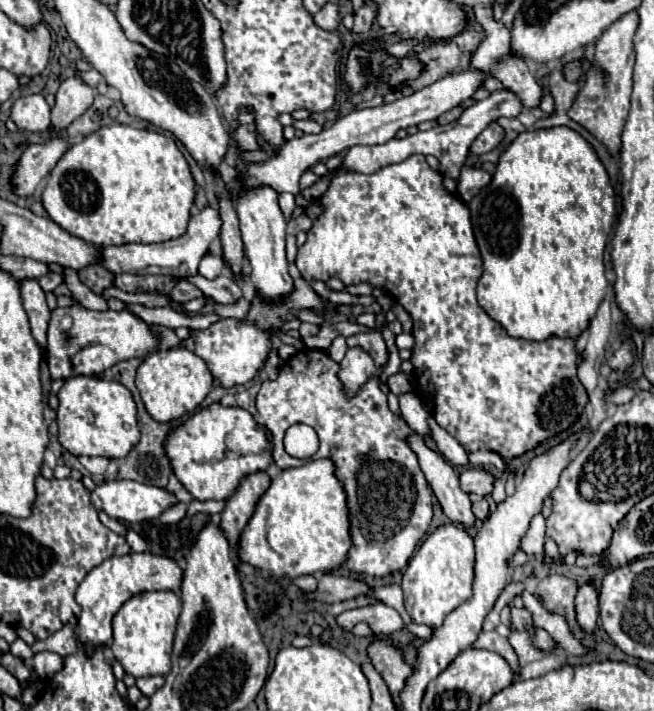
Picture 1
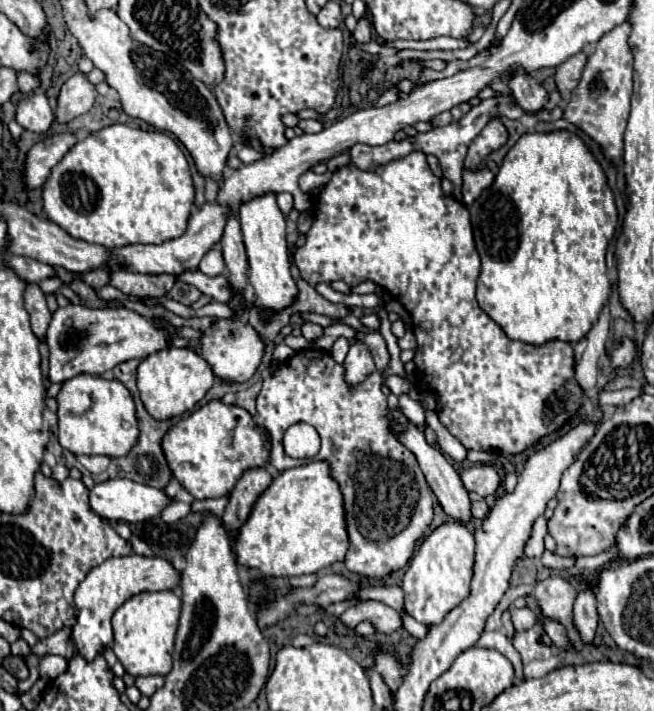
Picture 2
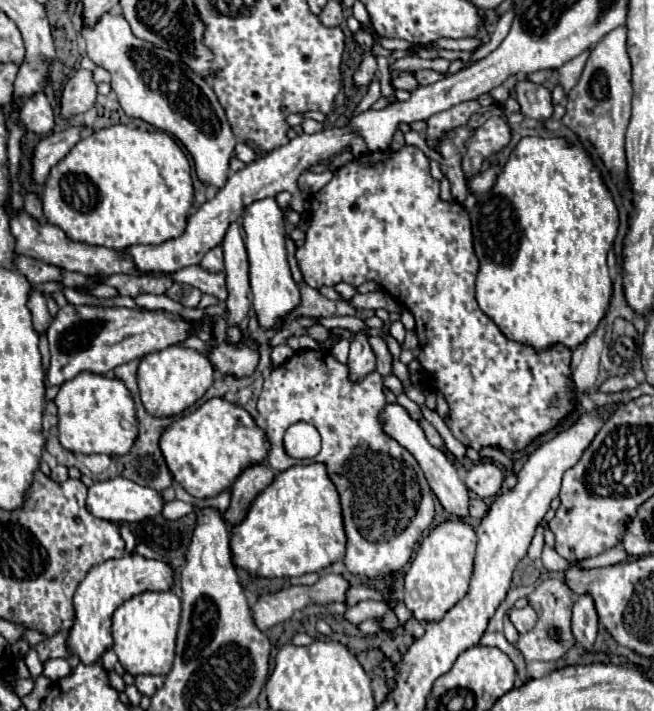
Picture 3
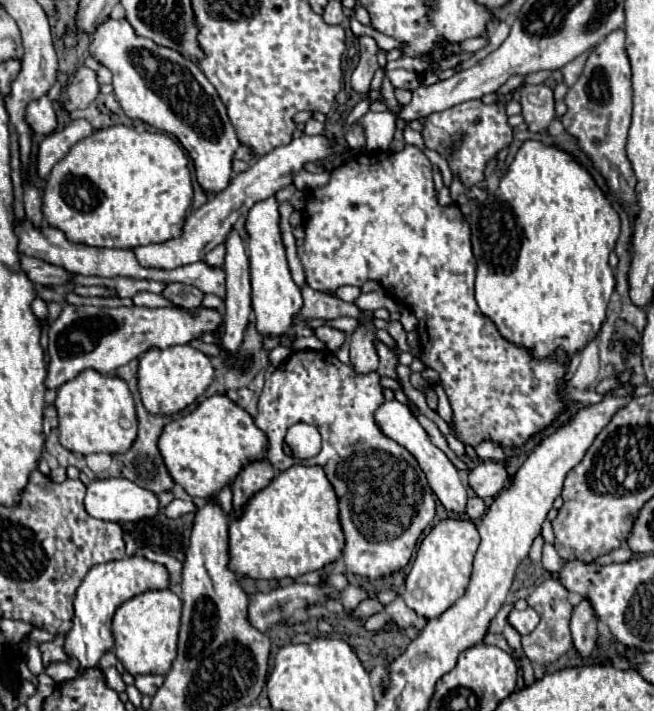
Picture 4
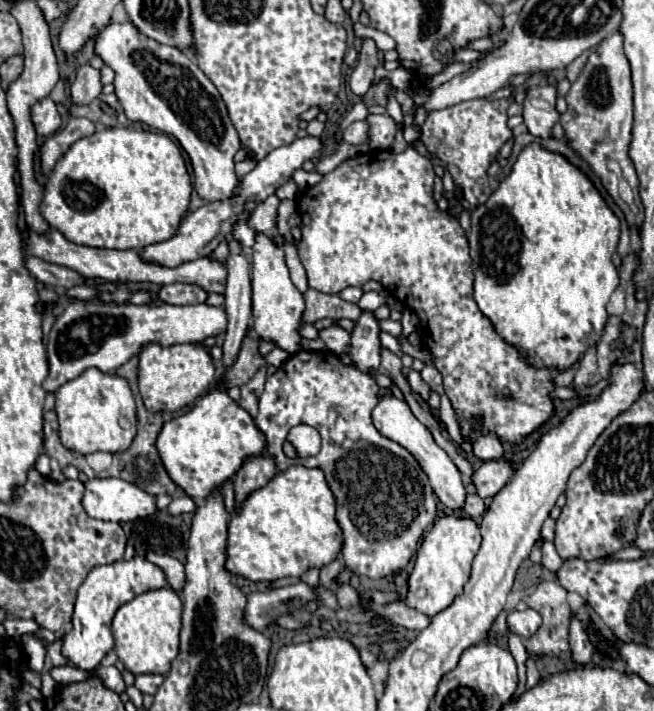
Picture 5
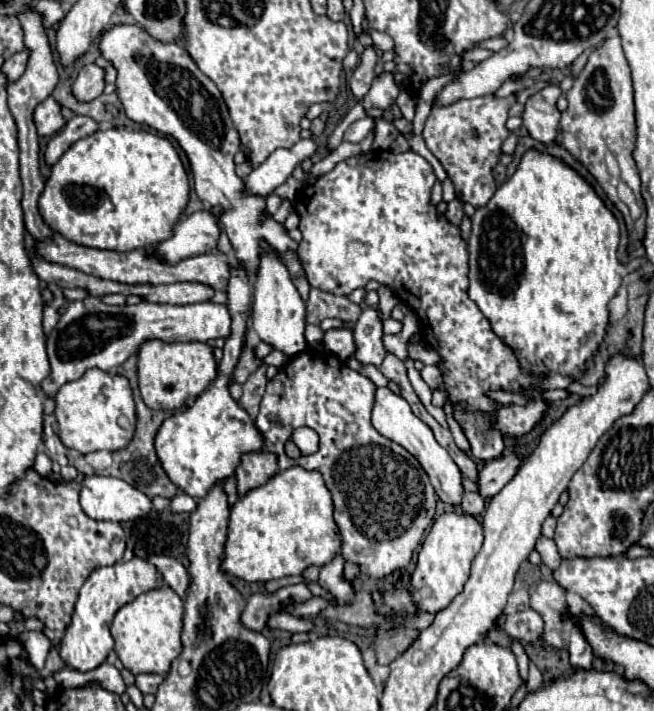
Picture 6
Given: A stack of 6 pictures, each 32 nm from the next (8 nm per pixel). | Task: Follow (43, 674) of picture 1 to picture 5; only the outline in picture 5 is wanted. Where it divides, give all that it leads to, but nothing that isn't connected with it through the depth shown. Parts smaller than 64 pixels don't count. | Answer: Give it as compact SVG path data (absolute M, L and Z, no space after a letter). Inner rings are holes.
M64 664L64 666L56 666L56 668L52 668L52 670L50 670L50 676L52 676L60 686L66 686L66 684L72 684L72 682L86 680L90 674L86 674L84 670L76 668L76 666Z

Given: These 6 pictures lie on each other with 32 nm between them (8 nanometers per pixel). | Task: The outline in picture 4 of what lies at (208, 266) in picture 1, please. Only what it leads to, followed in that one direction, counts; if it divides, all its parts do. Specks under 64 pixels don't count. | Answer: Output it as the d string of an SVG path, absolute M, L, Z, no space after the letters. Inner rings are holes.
M220 244L220 246L216 246L212 252L208 252L204 256L204 262L208 266L212 266L212 268L222 268L224 266L224 254L226 254L226 248L224 248L224 244Z

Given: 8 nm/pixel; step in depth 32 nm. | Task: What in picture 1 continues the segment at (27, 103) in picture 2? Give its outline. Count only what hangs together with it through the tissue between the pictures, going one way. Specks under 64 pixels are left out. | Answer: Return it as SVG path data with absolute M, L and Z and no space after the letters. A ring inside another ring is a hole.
M42 94L20 96L12 102L10 120L18 126L18 130L44 132L50 126L50 106Z

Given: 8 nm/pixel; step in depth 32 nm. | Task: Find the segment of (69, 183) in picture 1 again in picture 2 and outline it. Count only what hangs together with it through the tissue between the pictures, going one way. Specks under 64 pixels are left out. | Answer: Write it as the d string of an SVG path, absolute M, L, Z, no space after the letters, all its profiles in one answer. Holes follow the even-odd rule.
M112 124L66 152L44 184L42 200L46 216L72 238L104 248L162 244L186 232L194 184L186 156L170 136L158 130Z

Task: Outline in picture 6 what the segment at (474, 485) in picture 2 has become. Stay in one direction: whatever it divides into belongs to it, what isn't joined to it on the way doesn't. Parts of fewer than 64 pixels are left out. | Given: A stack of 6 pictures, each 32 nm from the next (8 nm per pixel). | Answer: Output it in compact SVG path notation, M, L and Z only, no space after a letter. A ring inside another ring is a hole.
M502 456L496 460L488 460L478 470L478 494L482 498L496 496L518 472L522 460L516 456Z

